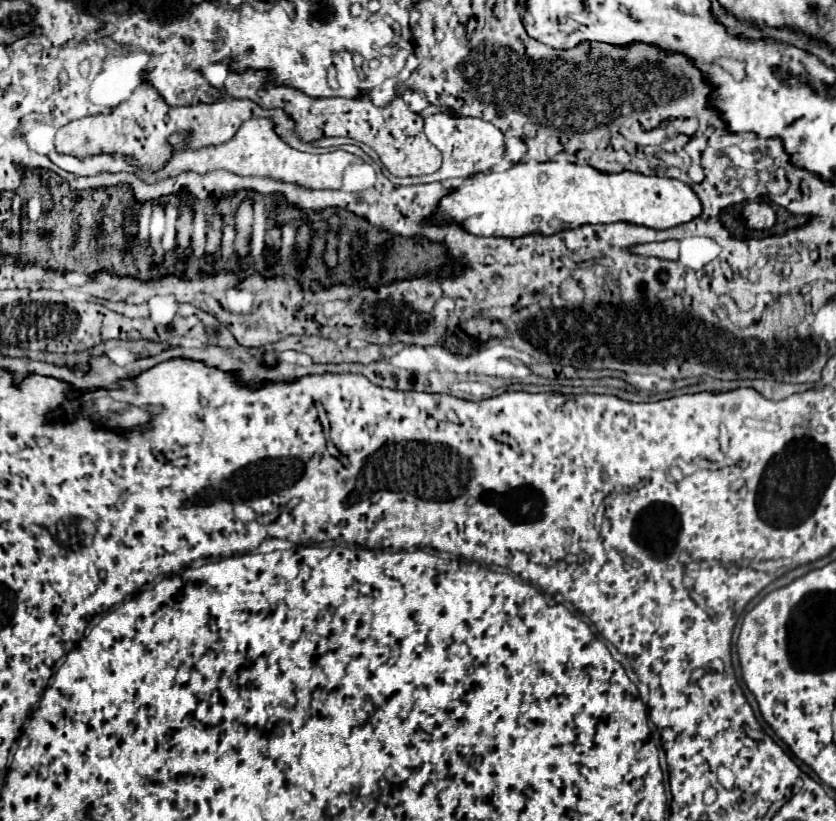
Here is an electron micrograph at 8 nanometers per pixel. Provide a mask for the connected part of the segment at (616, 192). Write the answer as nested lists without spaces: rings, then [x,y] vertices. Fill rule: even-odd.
[[[528,162],[528,164],[516,164],[506,172],[474,178],[456,186],[456,194],[448,194],[448,198],[440,200],[440,214],[436,214],[436,218],[440,218],[440,222],[444,222],[444,218],[452,218],[452,222],[460,222],[464,230],[476,236],[518,238],[532,232],[550,236],[562,230],[570,230],[574,226],[606,224],[606,222],[630,222],[646,228],[664,230],[690,222],[700,214],[700,210],[702,204],[692,192],[692,188],[674,178],[644,176],[636,172],[604,174],[594,170],[592,166],[576,166],[570,162]]]

